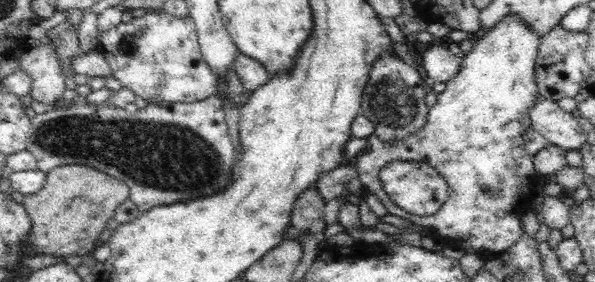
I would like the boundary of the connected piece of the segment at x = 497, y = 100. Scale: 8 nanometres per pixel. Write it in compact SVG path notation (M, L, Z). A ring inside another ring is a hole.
M509 16L505 19L502 19L502 22L496 23L490 31L487 31L484 36L480 39L475 40L473 48L465 54L463 60L461 61L460 72L451 80L446 82L446 89L441 93L437 94L436 103L429 109L427 120L425 124L418 128L418 131L411 133L409 136L406 136L406 139L400 140L397 144L392 144L392 142L384 142L380 139L378 135L372 133L369 138L367 138L367 149L359 156L356 161L356 170L358 170L358 178L362 182L362 185L370 194L378 196L378 199L383 203L383 206L387 209L387 213L392 215L397 215L402 219L406 219L410 223L416 224L416 226L423 226L430 230L431 234L438 238L447 238L447 239L456 239L460 241L461 249L467 251L467 253L472 253L474 255L482 255L486 251L506 251L509 247L512 247L520 239L520 236L524 233L528 233L531 227L523 225L525 222L524 218L529 217L530 209L532 208L533 201L533 190L535 186L538 185L538 173L535 170L533 164L533 157L526 154L524 150L524 133L525 129L531 127L531 119L529 116L530 108L538 101L540 95L538 94L538 86L536 86L536 77L535 77L535 63L538 55L538 46L541 40L541 36L537 33L534 33L518 16ZM404 160L414 160L422 163L427 163L430 167L434 167L436 171L447 181L449 196L447 200L442 204L442 207L434 213L434 215L424 215L424 217L419 217L413 213L408 215L403 209L400 209L395 203L389 201L388 195L384 191L382 183L379 180L379 173L382 169L382 166L387 163L392 163L392 161L404 161ZM488 189L499 189L501 195L499 197L490 196L486 194L485 191Z

